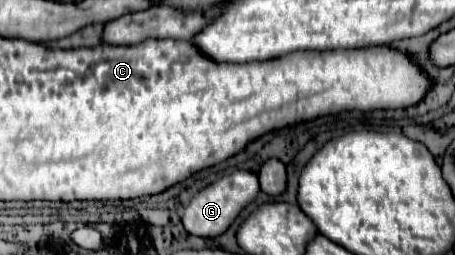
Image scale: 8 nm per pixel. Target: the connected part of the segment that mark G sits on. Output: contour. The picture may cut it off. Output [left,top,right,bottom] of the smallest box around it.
[182,171,260,237]

